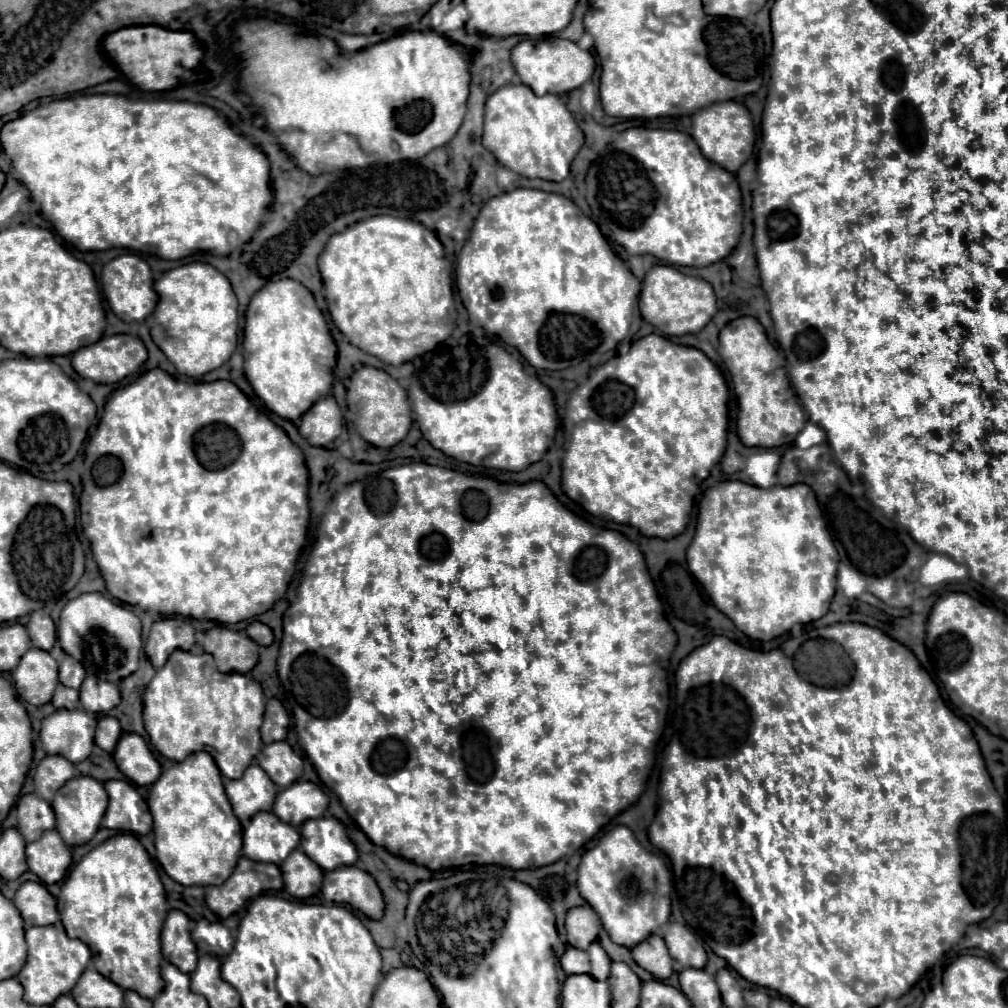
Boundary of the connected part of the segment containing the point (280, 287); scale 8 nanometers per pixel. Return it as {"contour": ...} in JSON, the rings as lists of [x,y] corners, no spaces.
{"contour":[[[291,278],[269,282],[249,302],[243,340],[245,376],[265,406],[297,422],[333,384],[337,346],[313,294]]]}

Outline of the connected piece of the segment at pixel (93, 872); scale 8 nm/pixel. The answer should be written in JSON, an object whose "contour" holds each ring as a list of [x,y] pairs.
{"contour":[[[131,834],[113,836],[99,844],[97,848],[93,848],[87,856],[83,856],[83,860],[69,872],[63,884],[57,908],[61,914],[61,922],[67,930],[67,936],[79,938],[91,948],[93,964],[99,974],[111,978],[123,990],[133,990],[149,1000],[153,1000],[163,990],[165,984],[159,974],[159,966],[163,960],[161,926],[167,916],[167,900],[157,868],[135,836]]]}

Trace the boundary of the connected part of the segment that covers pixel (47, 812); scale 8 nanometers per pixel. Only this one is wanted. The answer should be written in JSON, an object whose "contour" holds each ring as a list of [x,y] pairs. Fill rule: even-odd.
{"contour":[[[25,794],[19,798],[17,820],[25,842],[35,842],[45,830],[55,828],[55,814],[51,804],[43,798],[37,798],[37,794]]]}

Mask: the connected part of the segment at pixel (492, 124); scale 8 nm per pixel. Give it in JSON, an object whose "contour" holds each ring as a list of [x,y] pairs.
{"contour":[[[507,84],[499,88],[495,94],[489,96],[485,104],[485,132],[483,132],[483,146],[493,152],[493,156],[505,168],[527,176],[527,178],[543,178],[561,182],[570,174],[571,160],[575,158],[585,142],[584,134],[577,122],[573,120],[571,112],[567,110],[563,100],[554,94],[535,96],[533,90],[525,84]]]}

